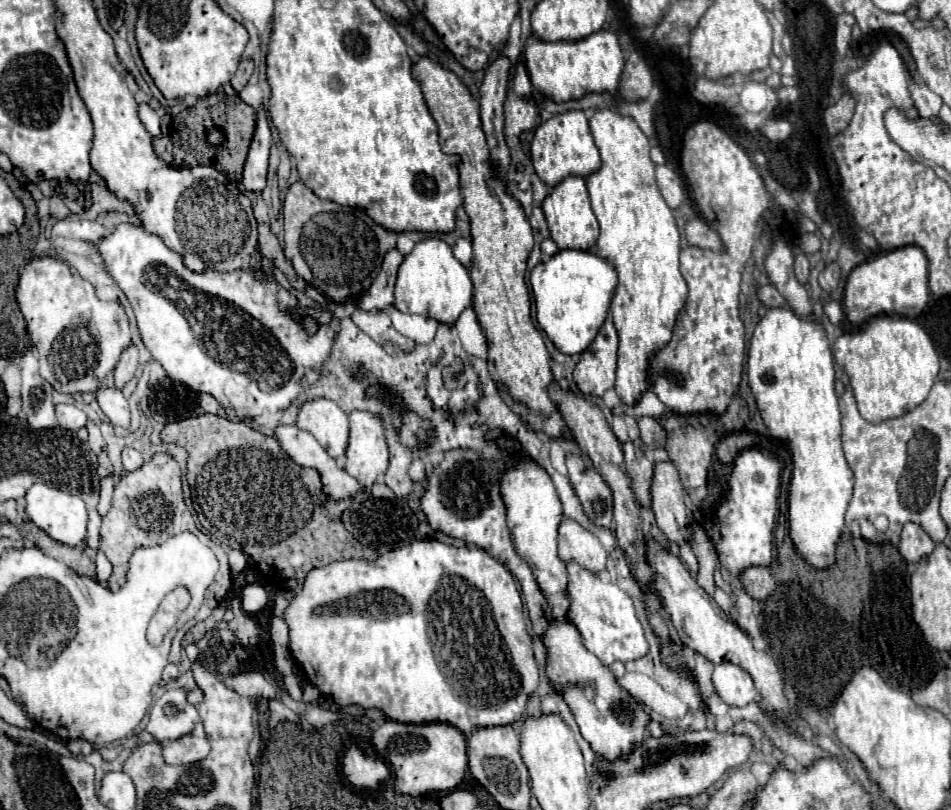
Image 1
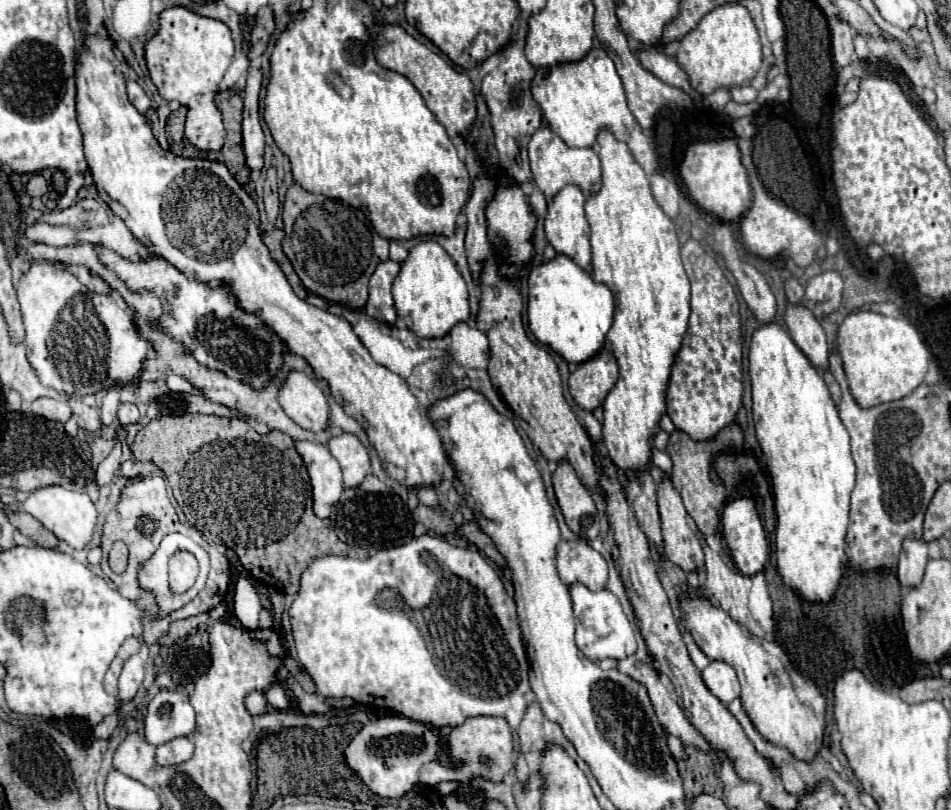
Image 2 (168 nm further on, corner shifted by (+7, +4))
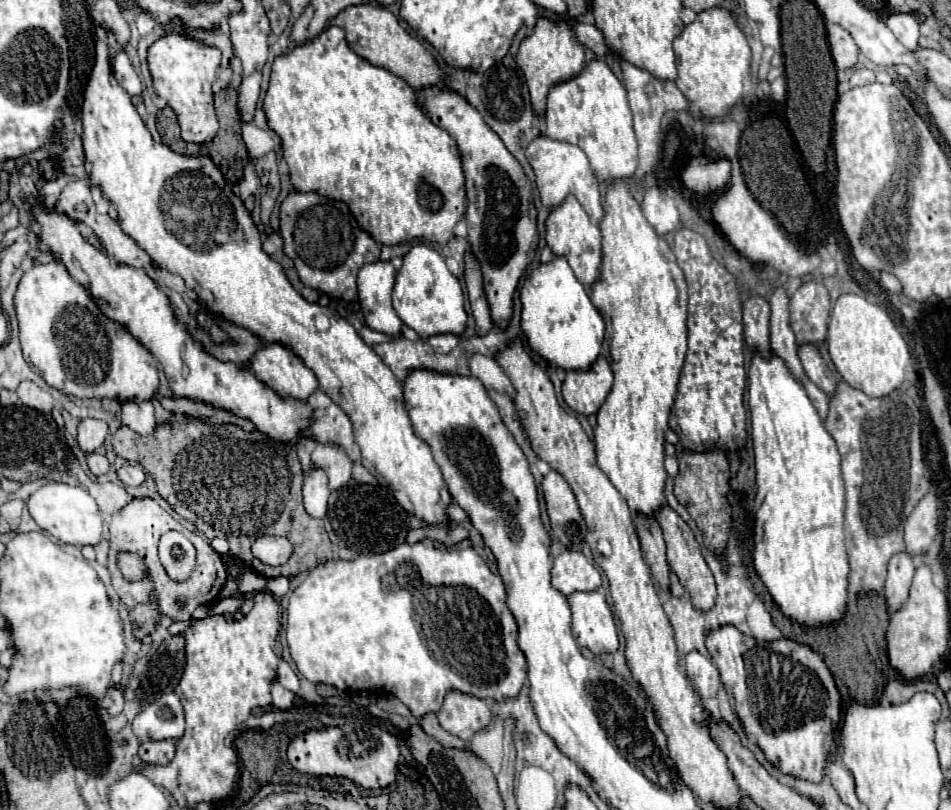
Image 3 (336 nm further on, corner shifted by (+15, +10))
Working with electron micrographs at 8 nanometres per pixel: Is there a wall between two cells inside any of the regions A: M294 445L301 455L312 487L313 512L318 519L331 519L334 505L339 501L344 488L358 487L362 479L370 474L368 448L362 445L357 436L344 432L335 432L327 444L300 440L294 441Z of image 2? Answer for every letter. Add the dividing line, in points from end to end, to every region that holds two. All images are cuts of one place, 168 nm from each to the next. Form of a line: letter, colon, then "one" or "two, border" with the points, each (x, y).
A: two, border (327, 444), (329, 453), (341, 469), (344, 487)

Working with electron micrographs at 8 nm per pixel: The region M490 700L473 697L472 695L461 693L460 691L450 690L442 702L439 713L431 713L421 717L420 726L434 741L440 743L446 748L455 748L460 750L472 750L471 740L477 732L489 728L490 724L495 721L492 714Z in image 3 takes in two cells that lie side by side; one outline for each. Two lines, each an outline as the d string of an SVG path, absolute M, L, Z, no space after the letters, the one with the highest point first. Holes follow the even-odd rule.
M450 690L436 713L438 721L447 733L463 740L471 740L477 732L489 728L495 721L490 700Z
M431 713L421 717L420 726L434 741L440 743L441 746L446 748L455 748L460 750L472 750L471 744L468 740L459 739L459 737L454 737L447 733L445 729L442 729L438 717L436 714Z

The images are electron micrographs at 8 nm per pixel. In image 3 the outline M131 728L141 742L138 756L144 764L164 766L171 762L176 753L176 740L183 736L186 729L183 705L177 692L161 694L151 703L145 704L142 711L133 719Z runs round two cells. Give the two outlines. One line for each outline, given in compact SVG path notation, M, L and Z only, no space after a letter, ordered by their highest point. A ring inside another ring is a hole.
M177 692L161 694L145 704L133 719L131 728L140 742L179 740L186 729L186 722Z
M150 740L140 744L138 756L144 764L167 765L176 753L176 740Z

